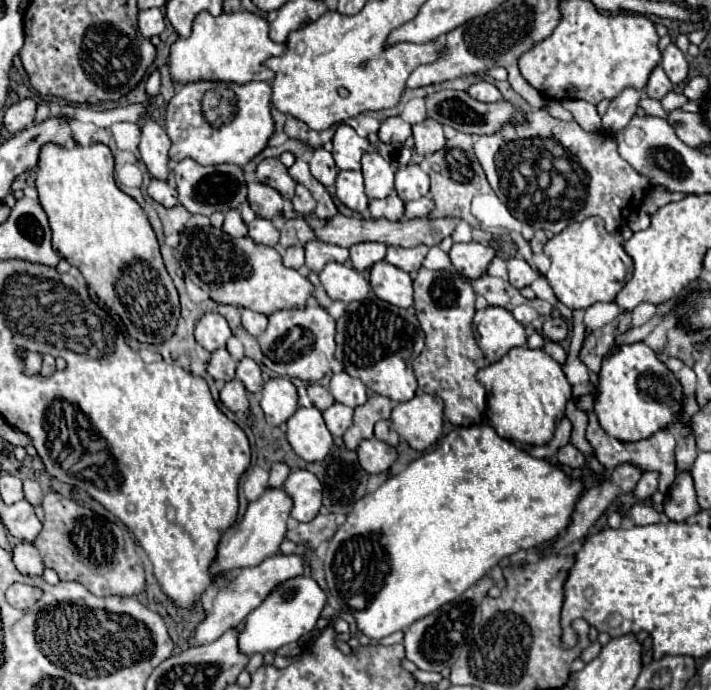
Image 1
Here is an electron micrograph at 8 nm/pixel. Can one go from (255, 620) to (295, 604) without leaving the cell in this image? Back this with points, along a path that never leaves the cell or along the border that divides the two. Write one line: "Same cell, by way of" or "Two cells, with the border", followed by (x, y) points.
Same cell, by way of (279, 619)

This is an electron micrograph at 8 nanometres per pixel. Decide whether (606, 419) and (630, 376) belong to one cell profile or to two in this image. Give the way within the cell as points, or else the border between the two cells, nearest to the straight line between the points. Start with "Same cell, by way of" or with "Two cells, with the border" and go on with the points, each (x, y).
Same cell, by way of (619, 398)

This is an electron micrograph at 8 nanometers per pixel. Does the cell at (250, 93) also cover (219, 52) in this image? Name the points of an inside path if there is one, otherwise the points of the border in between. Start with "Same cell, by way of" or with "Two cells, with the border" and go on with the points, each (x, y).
Two cells, with the border (179, 88), (186, 83), (198, 81), (214, 81), (226, 84), (237, 83), (238, 85), (245, 85), (250, 81), (265, 81), (271, 84)

